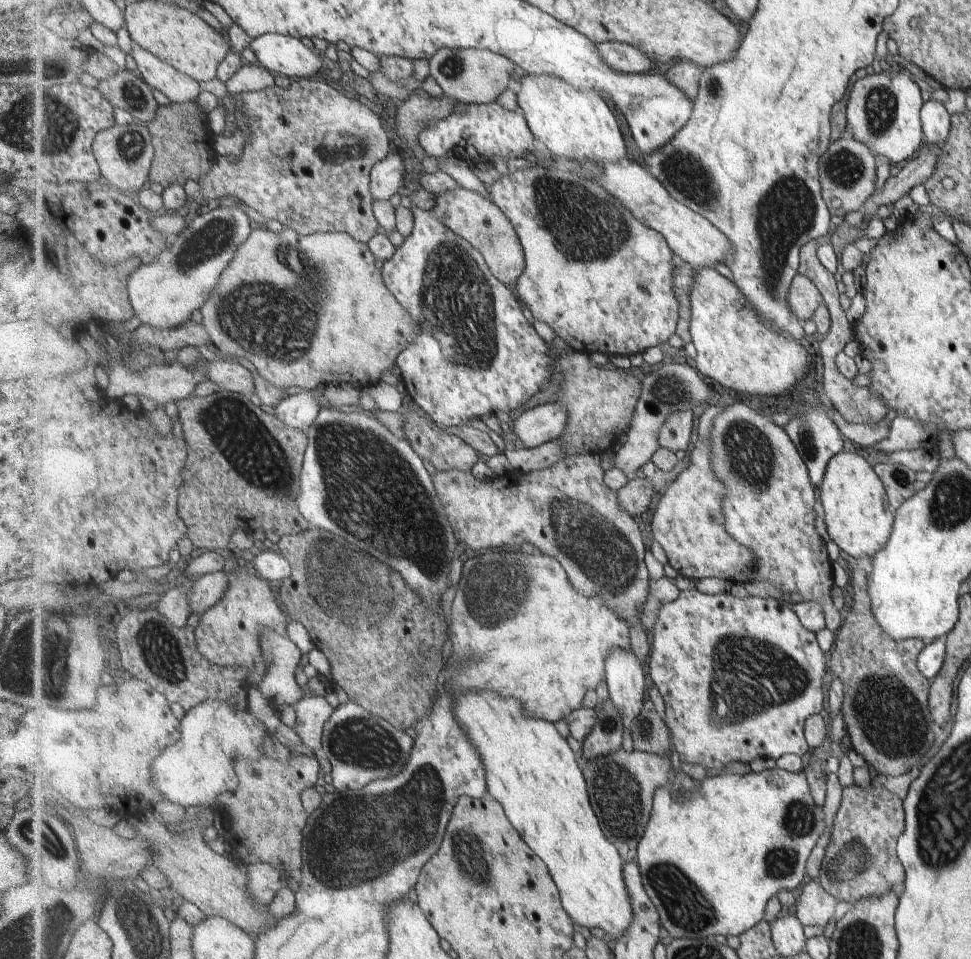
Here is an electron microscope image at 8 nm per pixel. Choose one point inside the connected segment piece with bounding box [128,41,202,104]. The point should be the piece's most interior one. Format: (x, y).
(179, 87)

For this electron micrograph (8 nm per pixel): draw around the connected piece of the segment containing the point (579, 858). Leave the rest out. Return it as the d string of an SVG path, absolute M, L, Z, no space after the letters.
M471 689L468 693L461 693L457 706L457 722L461 722L461 726L465 726L465 730L469 730L469 736L473 738L472 742L476 749L480 752L480 757L483 759L484 767L487 774L488 792L491 793L504 806L509 820L520 831L520 835L524 841L533 849L533 852L540 856L549 867L550 873L553 875L554 881L559 887L563 906L571 915L571 918L580 926L589 928L601 928L605 932L605 936L612 942L620 939L620 936L632 925L634 919L634 910L632 900L630 902L630 894L624 877L624 860L620 850L605 836L601 828L599 818L593 812L588 784L582 770L582 761L577 759L573 748L569 746L569 742L557 730L557 726L551 721L540 719L531 715L526 715L524 704L518 698L503 698L497 692L490 690L478 691Z

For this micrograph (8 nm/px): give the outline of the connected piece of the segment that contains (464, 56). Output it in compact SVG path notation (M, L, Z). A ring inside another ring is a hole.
M439 49L430 58L430 74L437 79L445 94L453 97L459 103L479 103L482 105L494 103L507 88L515 86L511 79L515 68L517 65L508 56L489 49Z

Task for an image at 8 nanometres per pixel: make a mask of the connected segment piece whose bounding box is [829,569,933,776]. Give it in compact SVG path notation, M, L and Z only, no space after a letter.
M858 569L851 575L855 604L836 633L836 644L829 667L833 676L837 676L844 686L841 710L855 750L862 754L878 773L899 776L906 773L909 768L915 767L915 764L921 760L921 756L931 748L931 742L933 742L932 717L927 712L927 690L931 689L925 676L916 667L916 656L925 644L921 639L915 637L894 641L885 631L881 630L874 614L869 592L870 574L871 572Z

